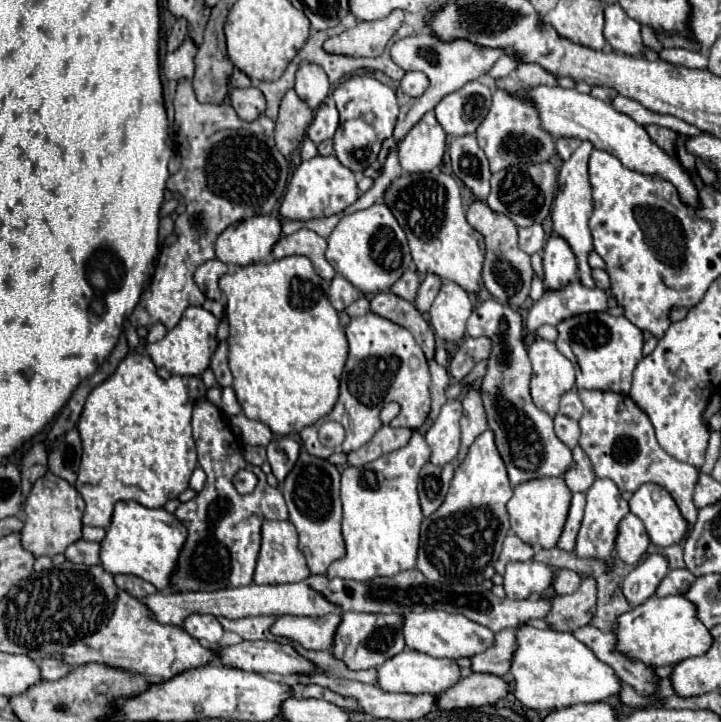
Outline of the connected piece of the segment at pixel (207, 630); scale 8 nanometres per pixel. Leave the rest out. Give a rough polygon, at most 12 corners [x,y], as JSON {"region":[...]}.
{"region":[[191,615],[183,629],[209,645],[219,643],[223,627],[213,615]]}

